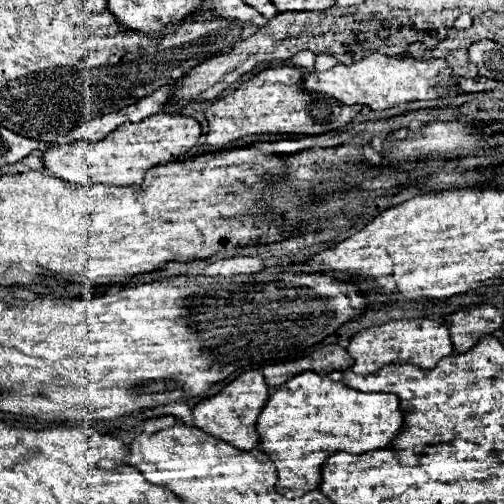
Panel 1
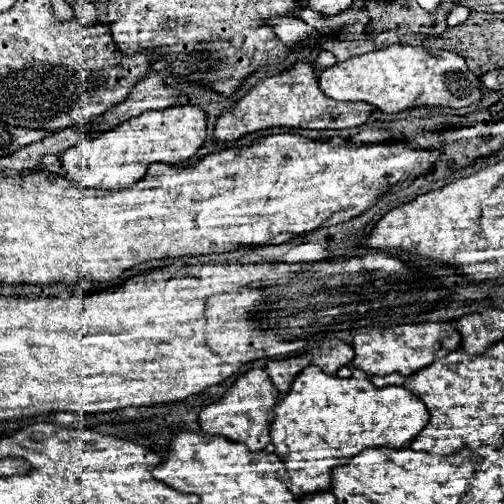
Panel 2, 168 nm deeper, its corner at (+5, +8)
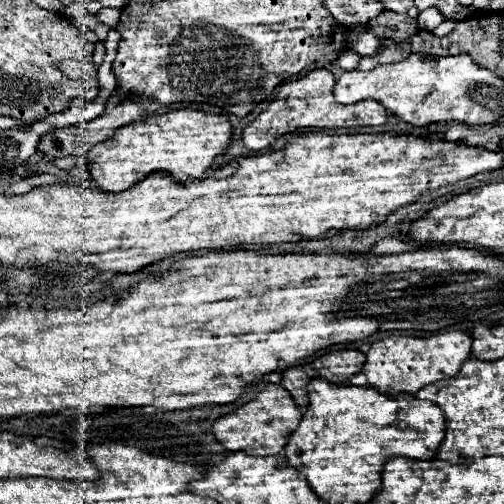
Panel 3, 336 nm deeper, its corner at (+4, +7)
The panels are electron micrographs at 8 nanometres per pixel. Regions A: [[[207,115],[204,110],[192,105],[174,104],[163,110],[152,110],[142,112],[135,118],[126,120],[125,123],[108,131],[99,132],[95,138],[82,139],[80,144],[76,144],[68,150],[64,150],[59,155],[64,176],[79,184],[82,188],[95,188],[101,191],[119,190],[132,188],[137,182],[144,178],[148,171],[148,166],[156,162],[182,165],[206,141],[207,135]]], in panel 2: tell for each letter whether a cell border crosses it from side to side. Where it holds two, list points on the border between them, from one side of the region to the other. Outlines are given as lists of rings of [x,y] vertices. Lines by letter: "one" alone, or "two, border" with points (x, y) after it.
A: one

